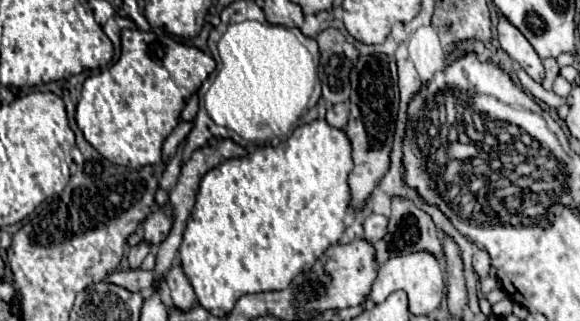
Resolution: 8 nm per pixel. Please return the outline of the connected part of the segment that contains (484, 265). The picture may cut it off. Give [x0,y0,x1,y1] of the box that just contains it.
[474,251,490,279]

